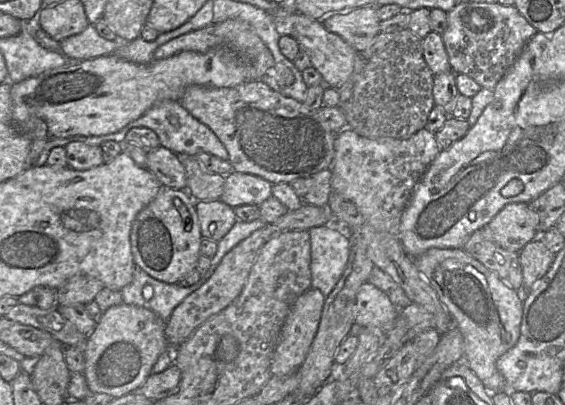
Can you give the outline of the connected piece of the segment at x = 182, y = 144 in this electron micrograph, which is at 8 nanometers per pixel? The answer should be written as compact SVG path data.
M165 100L155 104L147 112L145 112L140 118L135 121L132 121L126 125L123 129L116 133L102 135L102 136L72 136L66 138L56 138L51 139L47 142L45 148L39 155L35 165L43 166L47 165L47 159L51 150L55 147L62 146L65 147L71 142L84 142L92 146L100 146L103 142L106 141L115 141L123 144L126 142L126 135L132 128L146 127L158 135L160 146L165 147L177 155L190 155L196 156L199 153L209 153L215 155L216 157L228 160L228 152L215 135L215 133L205 124L201 123L199 120L194 118L181 104L179 101Z

